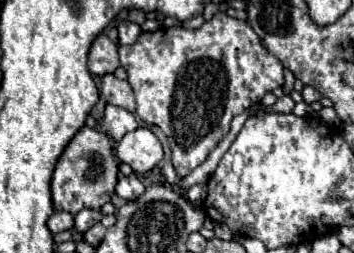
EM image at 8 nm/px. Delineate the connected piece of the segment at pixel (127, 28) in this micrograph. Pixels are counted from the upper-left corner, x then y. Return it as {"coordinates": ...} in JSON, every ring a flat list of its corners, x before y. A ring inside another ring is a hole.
{"coordinates":[[123,22,117,26,117,32,119,32,119,44,125,46,125,44,135,44,137,42,137,36,141,34,141,28,133,22]]}

